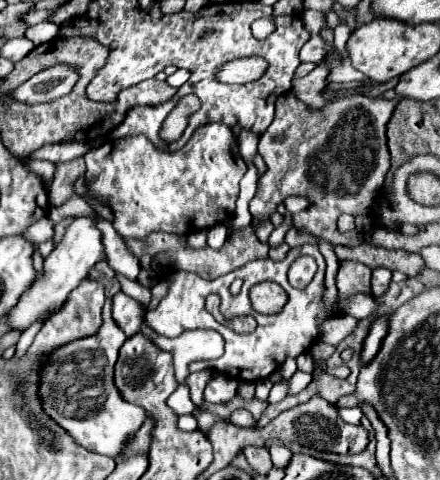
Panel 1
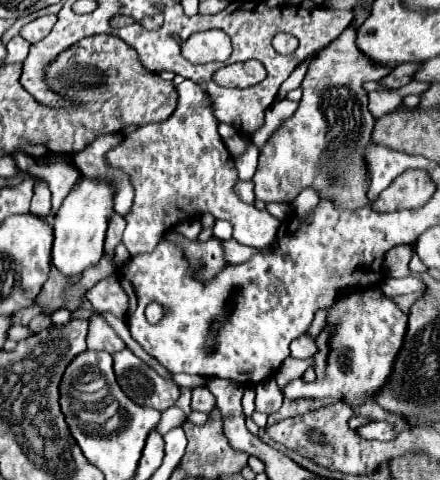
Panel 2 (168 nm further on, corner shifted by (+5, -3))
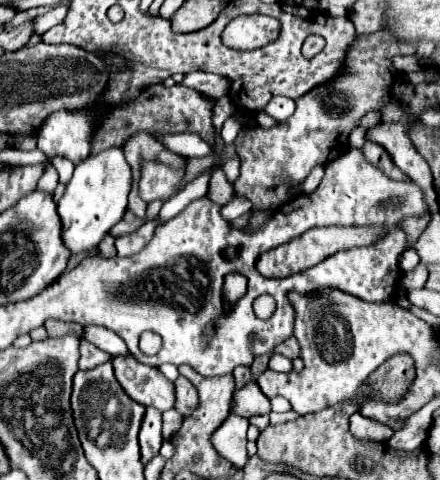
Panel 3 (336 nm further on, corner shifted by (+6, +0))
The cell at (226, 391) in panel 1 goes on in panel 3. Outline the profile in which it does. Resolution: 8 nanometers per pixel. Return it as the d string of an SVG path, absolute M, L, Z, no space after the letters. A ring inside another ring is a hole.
M178 376L174 386L176 386L174 408L182 416L188 416L188 412L192 412L192 408L196 408L196 388L192 388L192 384L184 376Z

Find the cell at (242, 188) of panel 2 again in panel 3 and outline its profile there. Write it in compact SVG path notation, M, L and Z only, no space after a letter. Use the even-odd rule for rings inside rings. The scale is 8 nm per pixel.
M238 157L232 158L222 165L222 170L224 171L227 179L234 183L238 176L240 175L240 160Z

